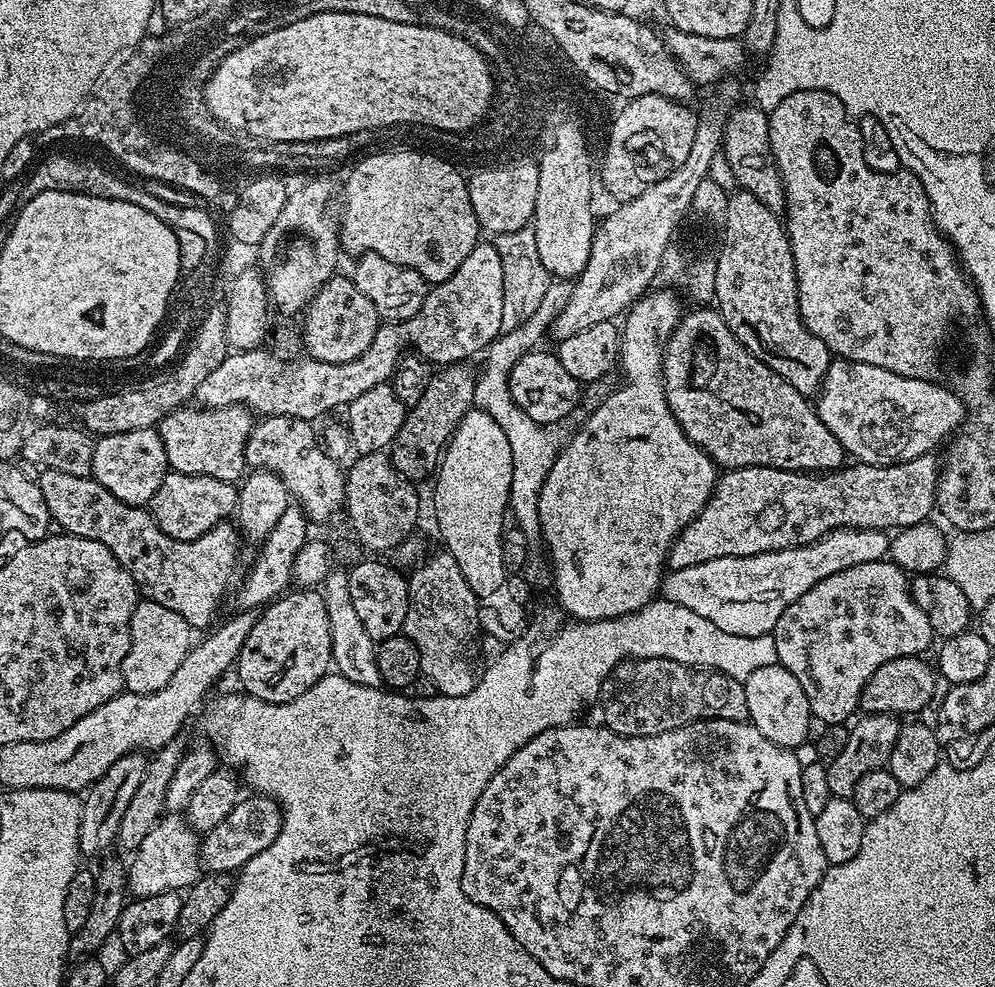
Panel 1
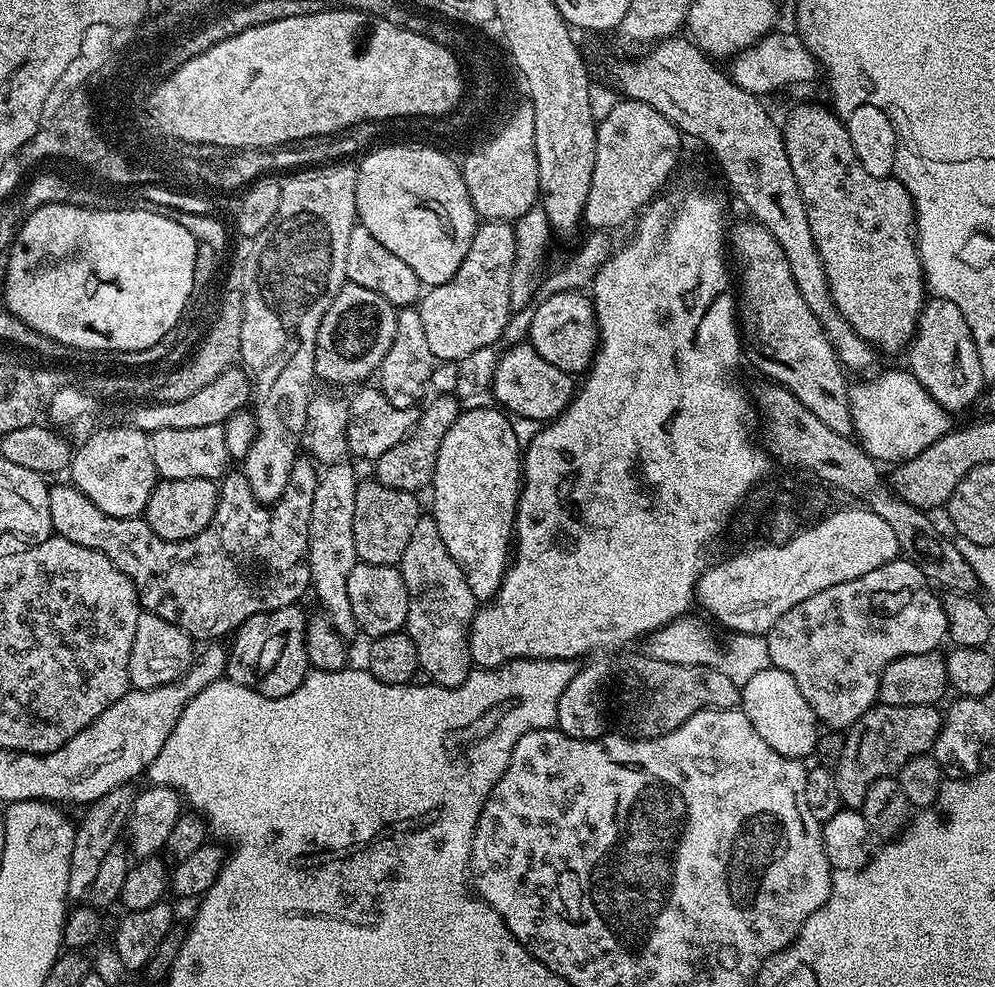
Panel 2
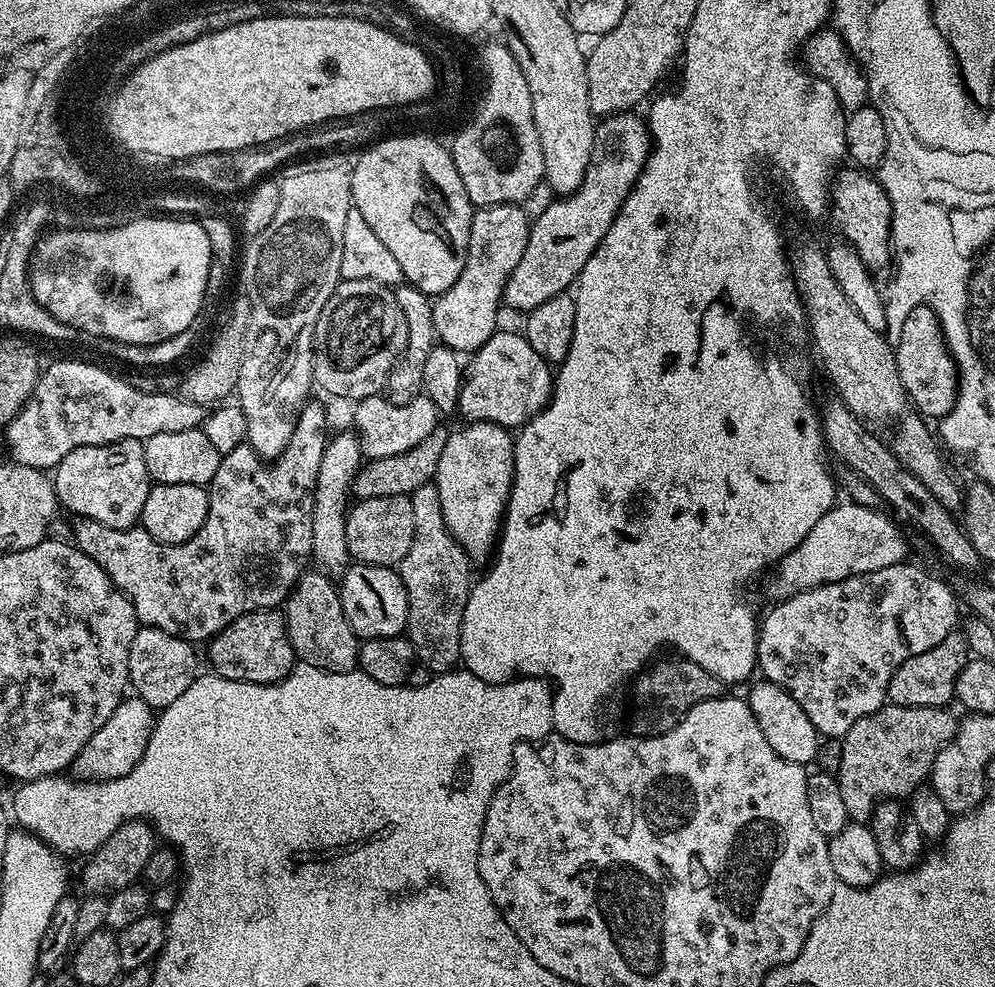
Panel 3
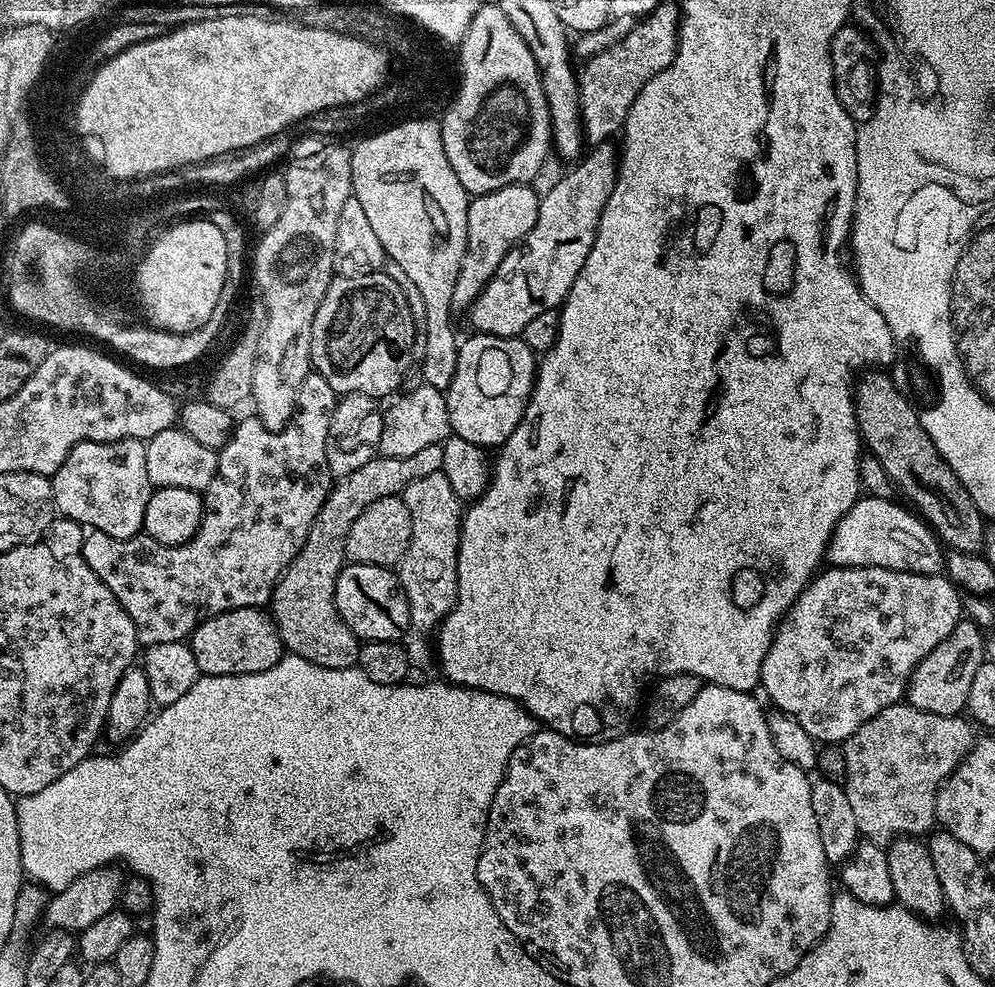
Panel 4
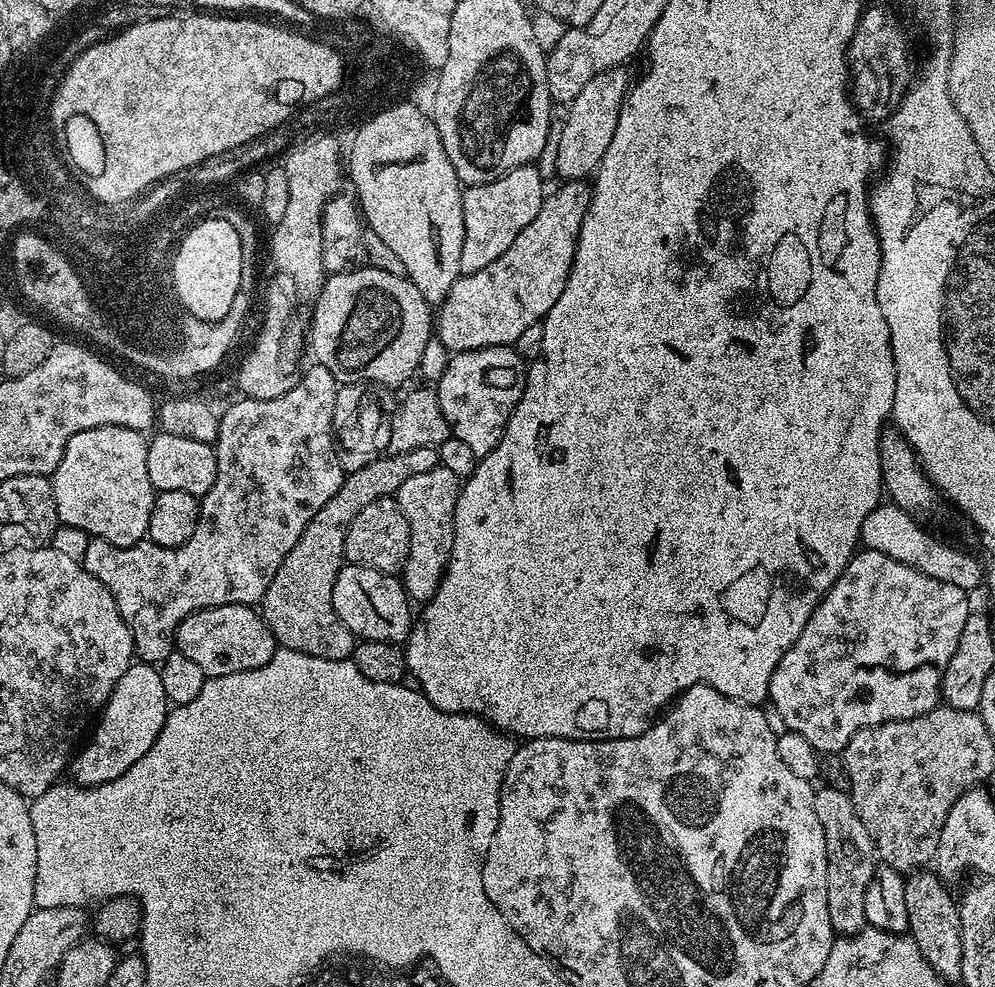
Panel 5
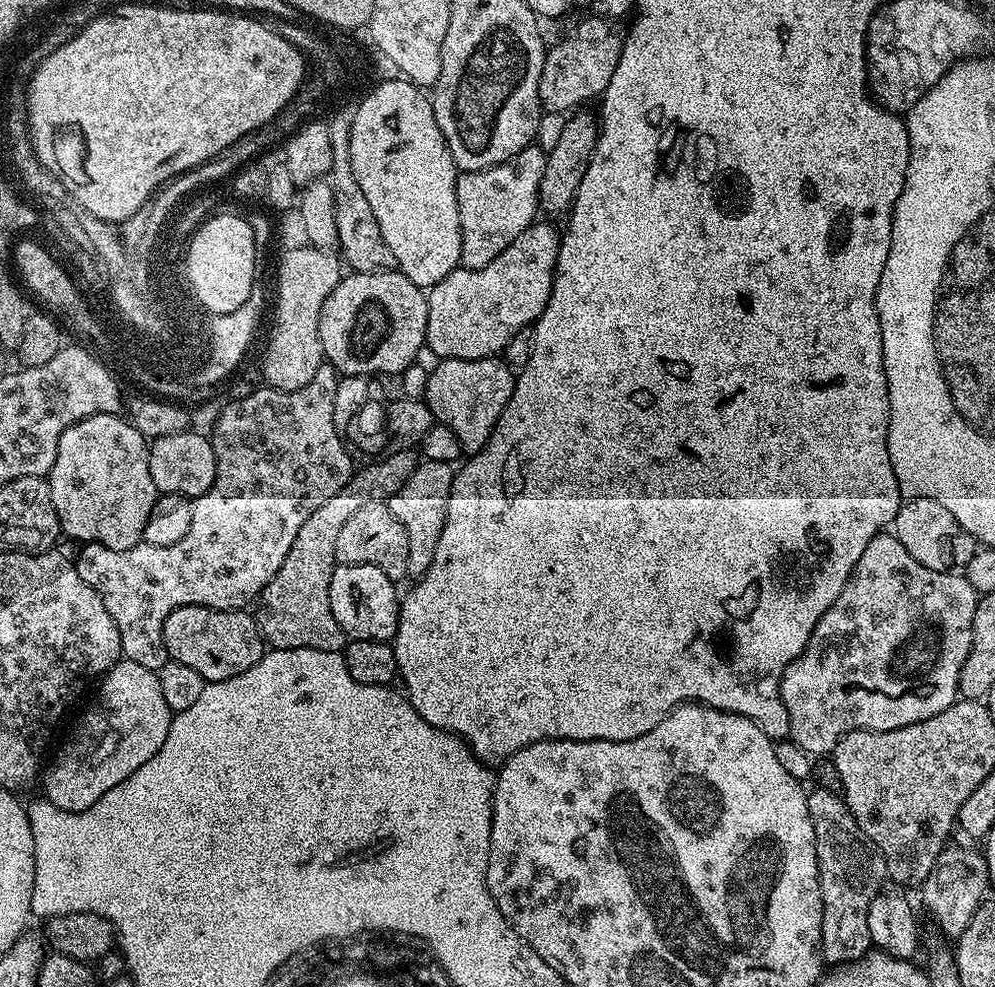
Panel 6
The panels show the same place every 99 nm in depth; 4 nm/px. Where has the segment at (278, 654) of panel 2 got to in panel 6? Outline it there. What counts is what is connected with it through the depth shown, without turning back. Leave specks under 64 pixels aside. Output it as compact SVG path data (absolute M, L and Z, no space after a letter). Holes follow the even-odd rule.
M200 604L182 606L170 614L164 623L164 648L171 659L182 662L202 674L205 682L225 680L250 670L254 662L263 658L266 641L260 635L256 617L248 610L223 612L217 608L203 608Z

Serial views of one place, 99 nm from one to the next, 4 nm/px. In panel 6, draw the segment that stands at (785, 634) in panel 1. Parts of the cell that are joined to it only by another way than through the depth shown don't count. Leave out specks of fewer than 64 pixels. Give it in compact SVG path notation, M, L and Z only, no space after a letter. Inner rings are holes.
M885 530L879 536L870 538L870 546L866 546L862 558L858 558L858 566L850 574L846 586L842 586L842 594L834 598L834 606L822 614L818 626L810 636L810 642L806 650L785 670L780 683L782 702L786 706L786 714L790 718L790 740L800 750L820 758L831 753L836 743L846 734L851 732L885 732L886 730L898 730L902 726L910 726L914 722L922 722L926 718L934 718L934 714L942 714L946 706L956 703L960 691L960 675L962 666L972 649L972 627L974 626L974 614L978 603L978 593L970 584L964 574L955 571L935 572L910 556L902 542L891 531Z

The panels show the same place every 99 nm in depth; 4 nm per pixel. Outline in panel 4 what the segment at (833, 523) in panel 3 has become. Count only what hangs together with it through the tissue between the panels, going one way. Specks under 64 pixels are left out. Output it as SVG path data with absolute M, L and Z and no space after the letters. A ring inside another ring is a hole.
M861 495L838 522L828 543L827 563L833 568L885 568L923 576L941 575L946 568L943 543L917 513L894 501L887 496Z

